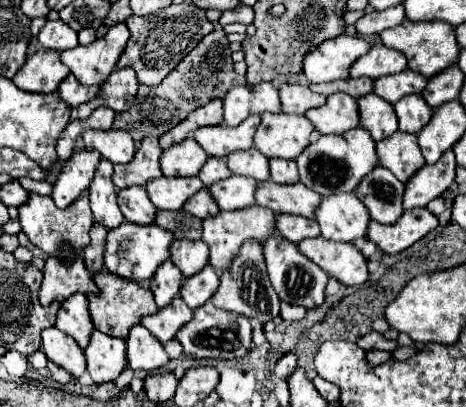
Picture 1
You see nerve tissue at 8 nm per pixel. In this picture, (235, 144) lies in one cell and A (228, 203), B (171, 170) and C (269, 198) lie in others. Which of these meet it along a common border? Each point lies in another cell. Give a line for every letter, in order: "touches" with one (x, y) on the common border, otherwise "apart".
A: apart
B: touches (199, 145)
C: apart

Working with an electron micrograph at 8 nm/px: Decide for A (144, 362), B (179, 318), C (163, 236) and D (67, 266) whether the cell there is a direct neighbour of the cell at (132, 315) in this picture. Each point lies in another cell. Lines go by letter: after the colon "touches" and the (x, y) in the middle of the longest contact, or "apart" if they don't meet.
A: touches (131, 329)
B: touches (149, 314)
C: touches (124, 278)
D: touches (96, 285)

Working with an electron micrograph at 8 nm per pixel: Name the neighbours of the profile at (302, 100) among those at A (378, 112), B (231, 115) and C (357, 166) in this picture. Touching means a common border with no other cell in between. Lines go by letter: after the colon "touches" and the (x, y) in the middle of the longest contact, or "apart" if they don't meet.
A: apart
B: touches (279, 100)
C: apart

